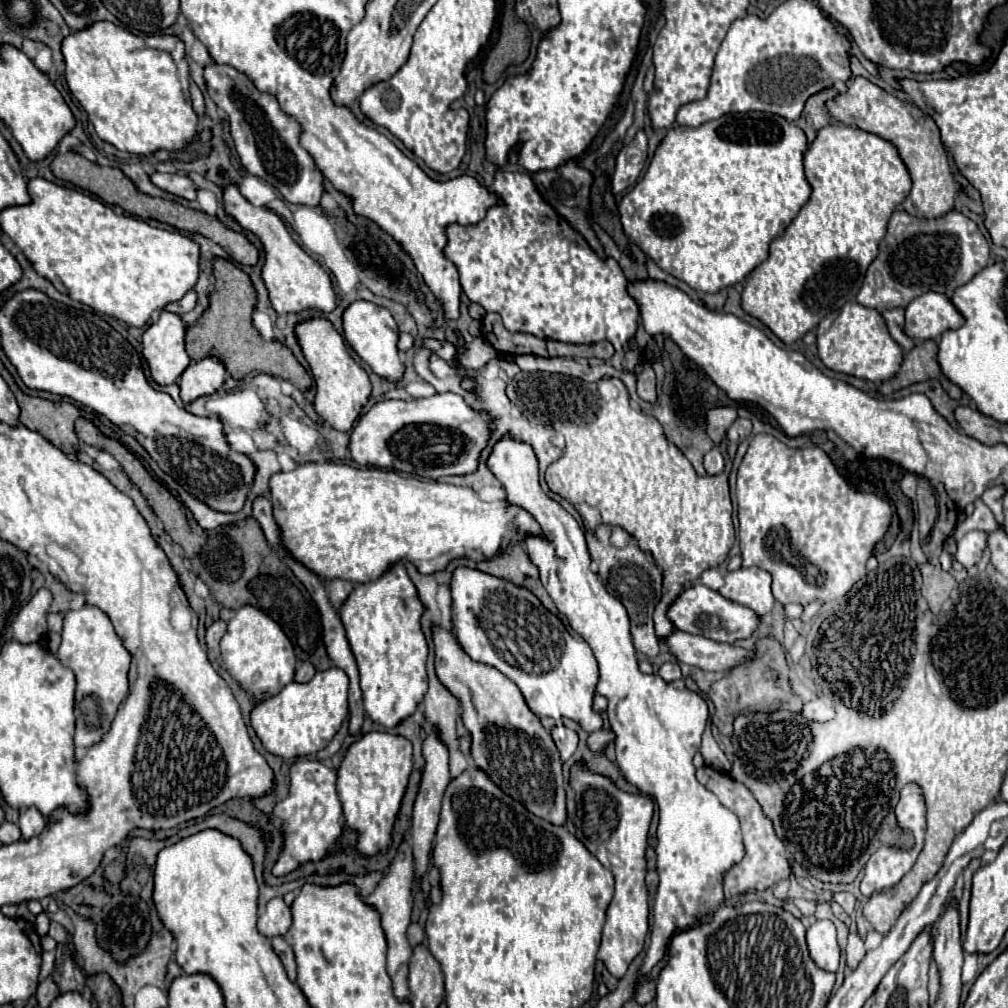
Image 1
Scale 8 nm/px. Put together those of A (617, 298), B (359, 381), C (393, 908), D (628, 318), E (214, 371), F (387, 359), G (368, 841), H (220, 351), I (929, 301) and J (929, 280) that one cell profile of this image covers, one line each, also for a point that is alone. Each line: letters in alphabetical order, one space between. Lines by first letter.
A D
B
C
E
F
G
H
I
J

